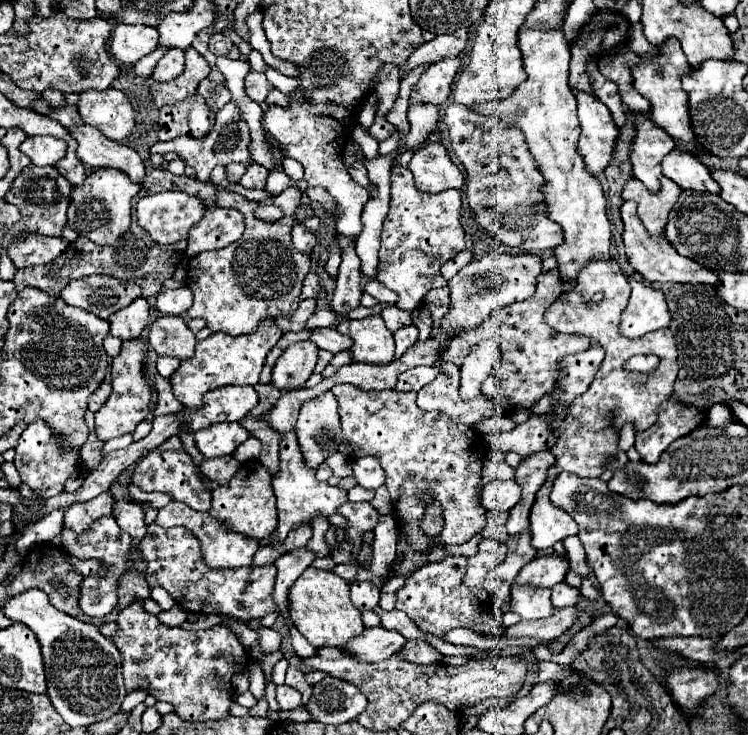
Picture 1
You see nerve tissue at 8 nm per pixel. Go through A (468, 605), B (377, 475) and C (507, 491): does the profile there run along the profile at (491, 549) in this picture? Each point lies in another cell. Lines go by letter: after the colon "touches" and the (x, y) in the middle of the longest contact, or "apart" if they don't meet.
A: touches (464, 575)
B: apart
C: apart

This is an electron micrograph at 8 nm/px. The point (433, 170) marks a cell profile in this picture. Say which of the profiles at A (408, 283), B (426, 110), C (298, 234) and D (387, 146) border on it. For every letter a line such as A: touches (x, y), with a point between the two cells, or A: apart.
A: touches (427, 191)
B: touches (418, 147)
C: apart
D: apart

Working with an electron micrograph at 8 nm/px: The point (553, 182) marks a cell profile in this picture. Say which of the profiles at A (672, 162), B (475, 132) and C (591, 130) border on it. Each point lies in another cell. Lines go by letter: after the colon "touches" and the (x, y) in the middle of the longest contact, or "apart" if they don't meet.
A: apart
B: touches (537, 167)
C: touches (578, 136)

